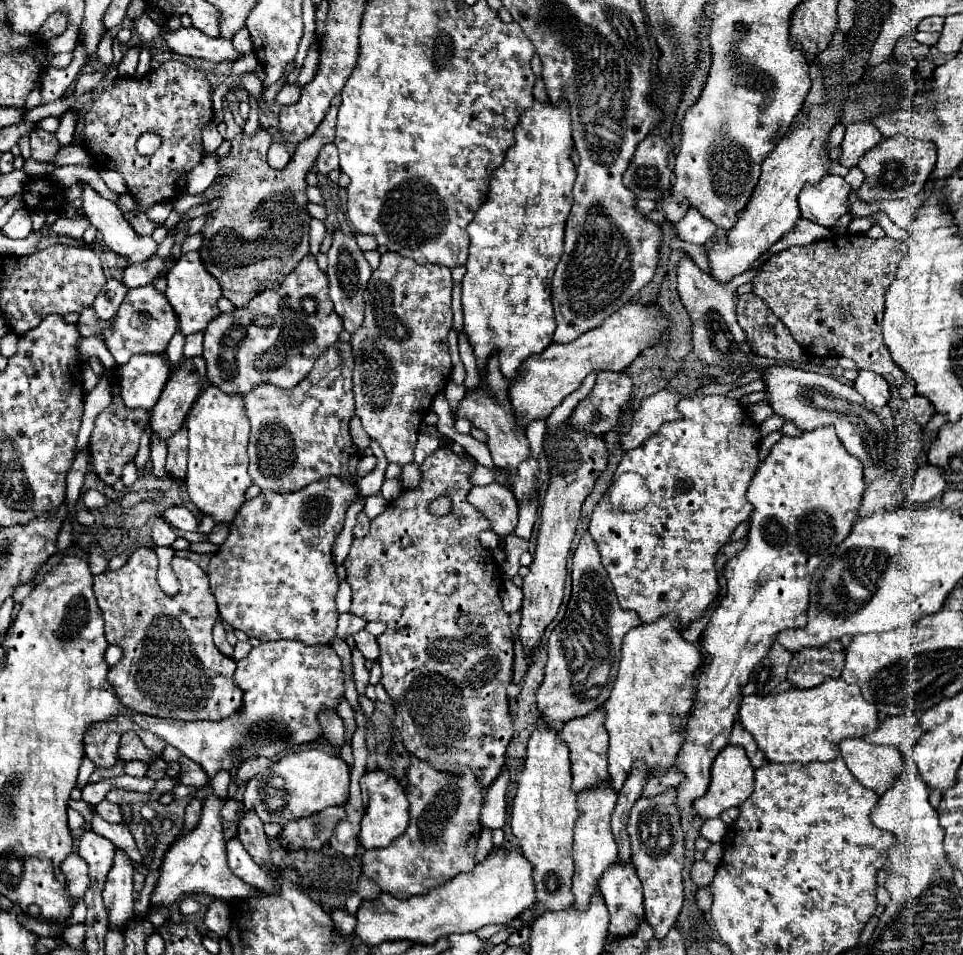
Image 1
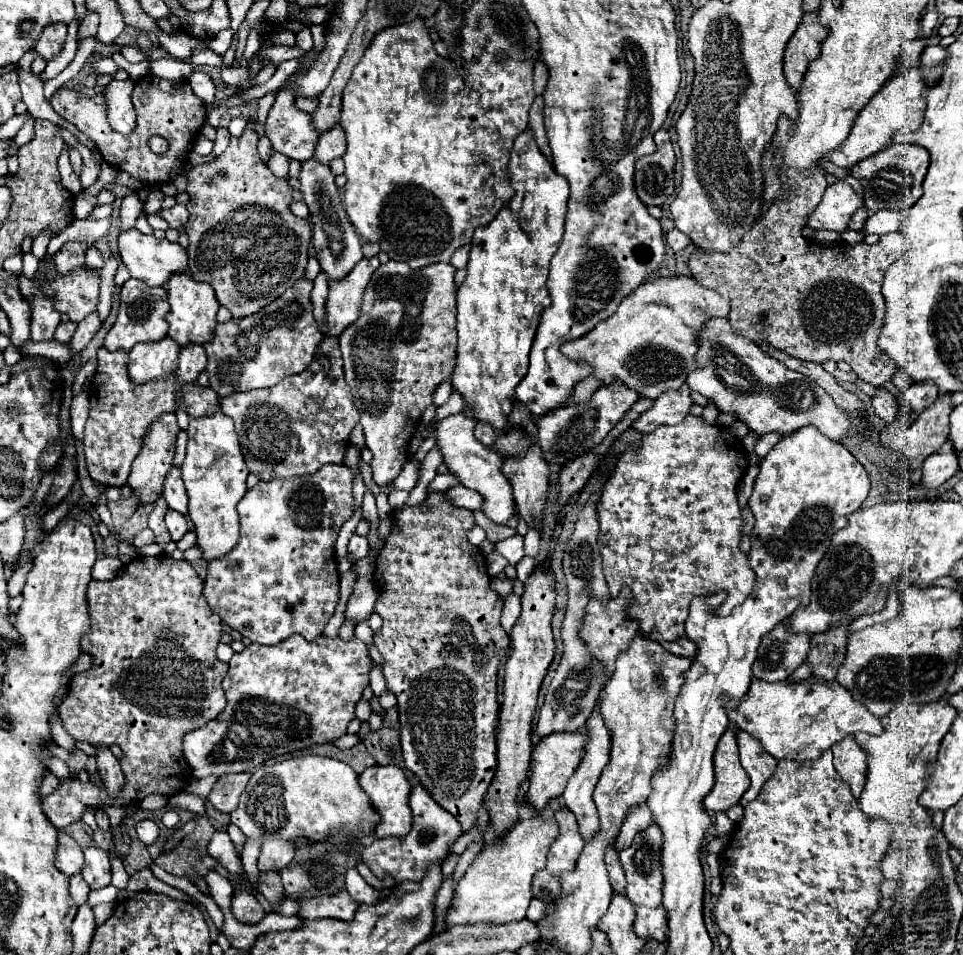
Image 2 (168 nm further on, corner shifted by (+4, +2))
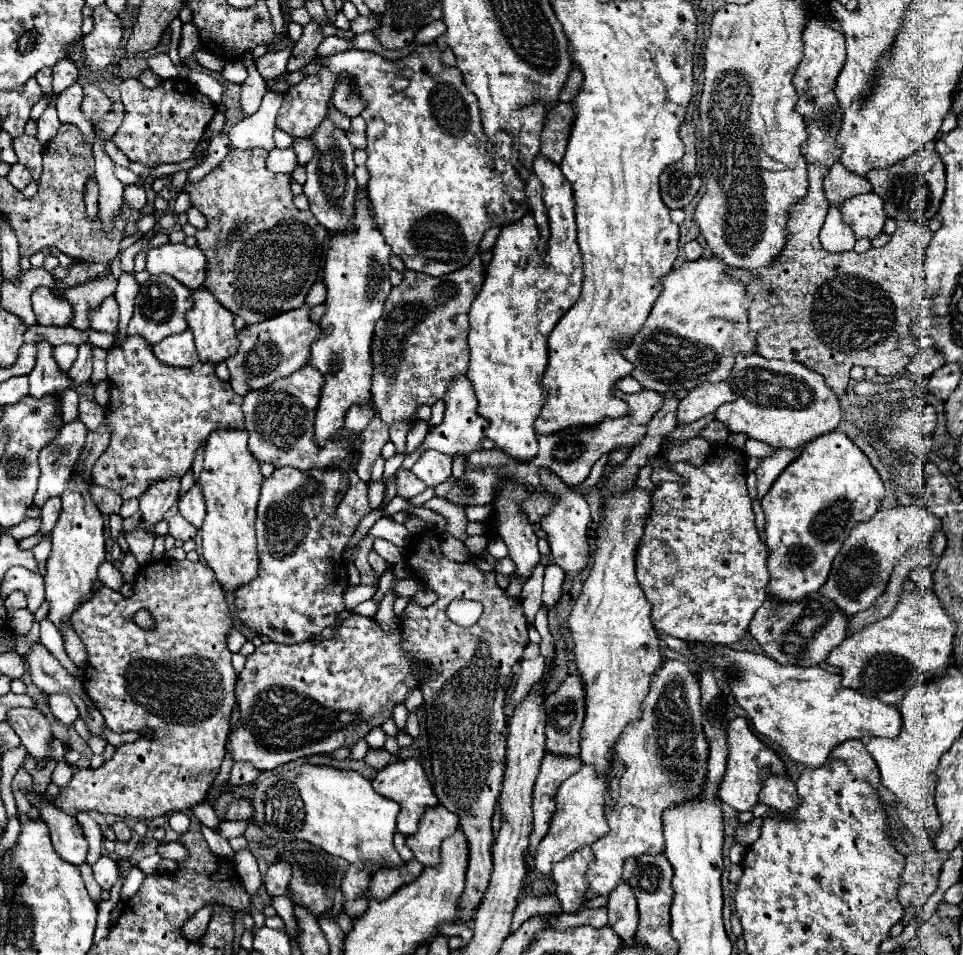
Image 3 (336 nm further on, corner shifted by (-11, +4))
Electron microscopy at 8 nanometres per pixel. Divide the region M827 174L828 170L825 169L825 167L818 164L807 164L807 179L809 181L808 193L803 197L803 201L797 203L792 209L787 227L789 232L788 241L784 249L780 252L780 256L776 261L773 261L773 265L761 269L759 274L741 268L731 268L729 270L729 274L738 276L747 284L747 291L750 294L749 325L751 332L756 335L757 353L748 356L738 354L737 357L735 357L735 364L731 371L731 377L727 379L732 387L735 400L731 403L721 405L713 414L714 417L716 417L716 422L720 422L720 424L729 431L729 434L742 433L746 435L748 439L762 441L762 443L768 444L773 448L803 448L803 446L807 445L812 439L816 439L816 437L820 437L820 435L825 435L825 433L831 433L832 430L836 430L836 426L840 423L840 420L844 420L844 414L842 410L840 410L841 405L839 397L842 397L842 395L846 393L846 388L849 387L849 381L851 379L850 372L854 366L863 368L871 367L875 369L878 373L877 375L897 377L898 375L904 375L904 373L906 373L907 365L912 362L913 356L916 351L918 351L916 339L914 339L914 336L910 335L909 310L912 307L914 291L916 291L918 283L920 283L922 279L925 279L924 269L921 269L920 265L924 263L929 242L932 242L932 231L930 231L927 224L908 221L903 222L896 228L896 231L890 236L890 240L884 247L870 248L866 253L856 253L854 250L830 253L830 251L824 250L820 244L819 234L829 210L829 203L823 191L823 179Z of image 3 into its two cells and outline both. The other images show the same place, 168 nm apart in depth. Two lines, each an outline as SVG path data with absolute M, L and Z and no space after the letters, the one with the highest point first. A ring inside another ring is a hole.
M807 164L807 179L809 181L808 193L803 197L803 201L797 203L792 209L790 219L788 221L787 230L789 232L788 241L780 252L780 256L773 261L773 265L761 269L759 274L753 273L753 271L744 270L741 268L731 268L729 274L738 276L747 284L747 291L750 294L749 300L749 325L751 332L756 335L757 342L757 354L762 355L765 359L779 359L786 362L798 362L802 363L820 373L820 376L824 377L824 382L834 390L836 396L842 397L846 393L846 388L849 387L849 381L851 379L850 372L854 366L863 368L874 368L880 376L894 376L904 375L907 371L907 365L912 362L913 356L918 347L916 347L916 339L910 335L910 308L912 307L912 301L914 301L914 291L918 287L918 283L925 279L924 269L921 269L922 263L924 263L926 250L928 249L929 242L932 242L933 233L930 231L927 224L917 223L913 221L903 222L896 228L893 235L890 236L890 240L884 247L870 248L866 253L856 253L856 251L843 251L832 252L824 250L820 244L819 234L822 230L822 225L826 220L826 214L828 214L829 203L826 200L826 196L823 191L823 179L828 174L828 170L825 167L818 164Z
M757 353L748 356L738 354L735 357L731 377L727 380L730 382L735 400L721 405L713 414L716 422L720 422L729 431L729 434L742 433L748 439L762 441L773 448L799 449L812 439L836 430L840 420L844 420L839 398L835 395L834 390L826 385L820 373L808 369L802 363L779 359L769 360Z

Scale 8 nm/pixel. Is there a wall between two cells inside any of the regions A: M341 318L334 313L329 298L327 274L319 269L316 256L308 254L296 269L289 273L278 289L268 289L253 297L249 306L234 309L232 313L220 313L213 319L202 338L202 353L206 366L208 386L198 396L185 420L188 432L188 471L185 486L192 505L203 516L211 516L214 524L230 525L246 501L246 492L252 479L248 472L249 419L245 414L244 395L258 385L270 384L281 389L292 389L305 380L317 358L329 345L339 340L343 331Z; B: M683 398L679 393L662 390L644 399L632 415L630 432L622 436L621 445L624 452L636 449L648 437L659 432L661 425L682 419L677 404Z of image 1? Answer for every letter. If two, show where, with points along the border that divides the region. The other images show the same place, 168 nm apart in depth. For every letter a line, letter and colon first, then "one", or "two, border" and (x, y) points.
A: two, border (208, 384), (212, 384), (229, 395), (243, 396)
B: one

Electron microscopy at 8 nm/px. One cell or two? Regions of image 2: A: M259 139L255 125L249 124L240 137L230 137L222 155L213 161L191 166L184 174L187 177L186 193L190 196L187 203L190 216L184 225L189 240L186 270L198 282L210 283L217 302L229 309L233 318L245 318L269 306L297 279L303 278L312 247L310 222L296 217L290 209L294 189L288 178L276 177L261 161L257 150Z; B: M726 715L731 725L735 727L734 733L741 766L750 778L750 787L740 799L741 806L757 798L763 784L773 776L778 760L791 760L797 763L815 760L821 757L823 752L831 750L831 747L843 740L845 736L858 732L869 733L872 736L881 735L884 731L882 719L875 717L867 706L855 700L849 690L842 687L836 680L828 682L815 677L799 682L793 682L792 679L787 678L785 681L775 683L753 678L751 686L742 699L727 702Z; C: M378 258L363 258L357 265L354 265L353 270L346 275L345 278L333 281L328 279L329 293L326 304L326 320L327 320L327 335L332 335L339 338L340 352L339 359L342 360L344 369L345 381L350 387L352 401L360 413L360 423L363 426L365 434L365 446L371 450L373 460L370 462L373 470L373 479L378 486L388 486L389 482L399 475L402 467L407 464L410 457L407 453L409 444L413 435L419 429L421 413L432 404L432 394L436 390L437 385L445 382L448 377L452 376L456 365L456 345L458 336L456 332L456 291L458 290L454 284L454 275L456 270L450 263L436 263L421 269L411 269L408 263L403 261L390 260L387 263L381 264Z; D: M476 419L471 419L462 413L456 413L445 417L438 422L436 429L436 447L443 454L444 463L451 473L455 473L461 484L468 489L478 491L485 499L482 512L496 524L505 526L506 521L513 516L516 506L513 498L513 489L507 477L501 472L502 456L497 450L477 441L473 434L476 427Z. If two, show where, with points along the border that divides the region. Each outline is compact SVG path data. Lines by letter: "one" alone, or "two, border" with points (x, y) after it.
A: one
B: two, border (735, 728), (737, 727), (748, 732), (777, 760)
C: two, border (382, 264), (370, 276), (363, 290), (358, 316), (336, 336)
D: one

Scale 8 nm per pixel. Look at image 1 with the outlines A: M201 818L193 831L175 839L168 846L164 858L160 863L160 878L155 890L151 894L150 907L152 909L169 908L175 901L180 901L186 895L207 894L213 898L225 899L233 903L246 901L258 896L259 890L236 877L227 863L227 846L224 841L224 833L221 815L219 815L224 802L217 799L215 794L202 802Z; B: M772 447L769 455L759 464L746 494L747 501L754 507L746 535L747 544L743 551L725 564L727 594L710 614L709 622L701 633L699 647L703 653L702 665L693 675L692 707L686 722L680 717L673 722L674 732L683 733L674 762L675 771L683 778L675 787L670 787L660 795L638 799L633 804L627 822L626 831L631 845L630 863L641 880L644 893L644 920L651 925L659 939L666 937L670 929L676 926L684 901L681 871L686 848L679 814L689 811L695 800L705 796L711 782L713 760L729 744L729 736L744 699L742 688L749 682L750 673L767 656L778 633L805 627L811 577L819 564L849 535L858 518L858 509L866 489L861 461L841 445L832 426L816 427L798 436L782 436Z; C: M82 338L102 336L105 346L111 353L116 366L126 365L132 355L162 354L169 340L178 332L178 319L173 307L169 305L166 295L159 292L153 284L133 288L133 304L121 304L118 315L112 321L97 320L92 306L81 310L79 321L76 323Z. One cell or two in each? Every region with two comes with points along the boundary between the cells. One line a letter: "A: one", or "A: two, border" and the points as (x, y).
A: one
B: two, border (675, 787), (673, 807), (678, 814)
C: one

